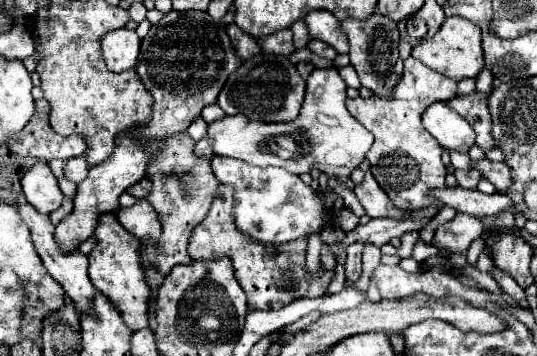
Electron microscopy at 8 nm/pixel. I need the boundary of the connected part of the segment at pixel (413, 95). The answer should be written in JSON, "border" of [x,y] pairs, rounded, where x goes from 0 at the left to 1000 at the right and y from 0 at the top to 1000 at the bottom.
{"border":[[[762,160],[754,166],[754,211],[732,261],[732,278],[646,278],[650,317],[672,340],[695,379],[698,402],[683,435],[691,452],[691,486],[709,520],[709,531],[724,548],[728,570],[747,593],[773,593],[799,576],[821,576],[795,548],[806,525],[829,525],[832,475],[821,452],[825,413],[818,396],[791,368],[784,351],[788,312],[810,287],[831,287],[847,272],[851,228],[832,222],[829,211],[814,211],[784,171]]]}

